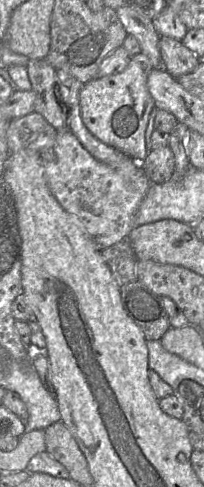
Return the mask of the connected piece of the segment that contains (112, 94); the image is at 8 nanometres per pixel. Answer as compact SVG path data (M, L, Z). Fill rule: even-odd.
M136 54L122 72L94 77L82 85L79 93L80 115L87 129L103 143L136 161L143 161L148 154L145 130L155 103L147 87L147 77L153 68L146 56Z

